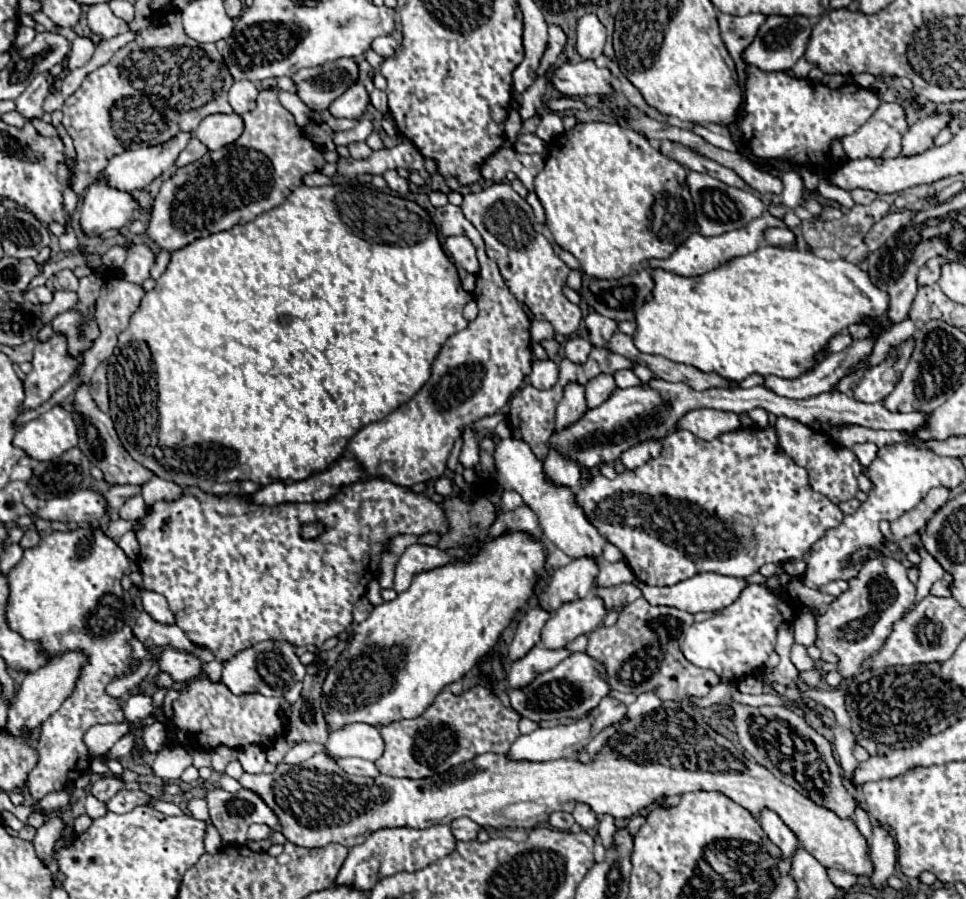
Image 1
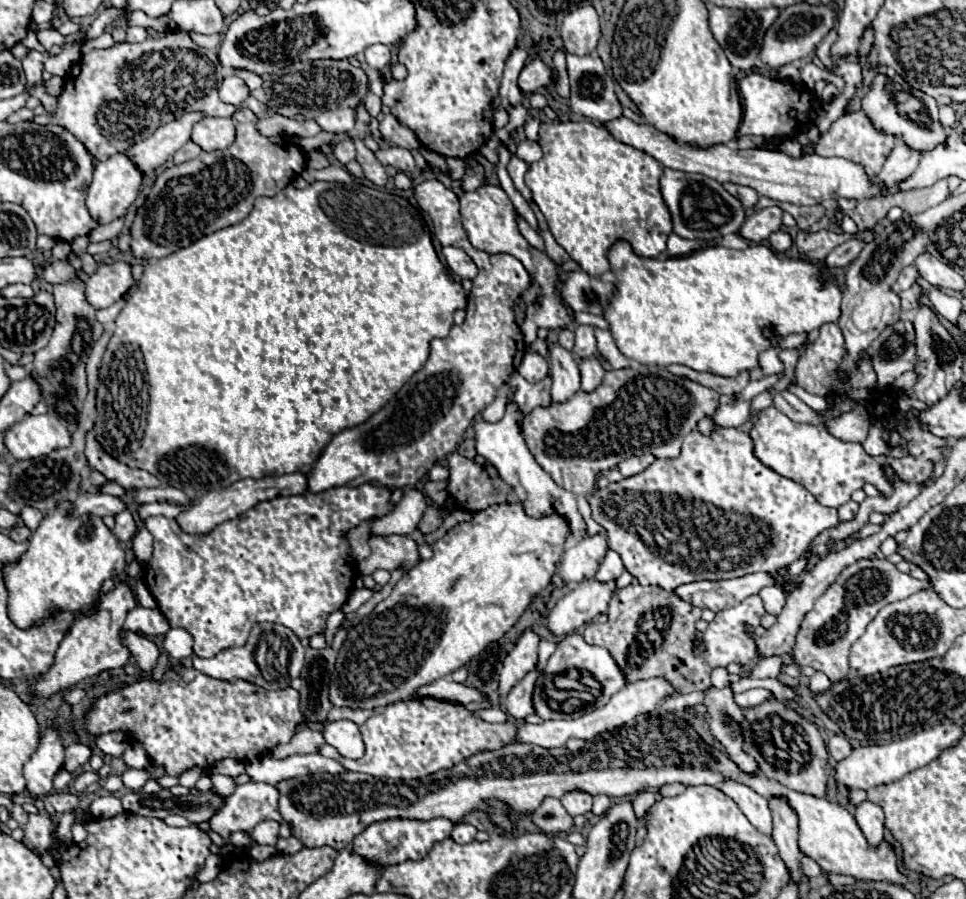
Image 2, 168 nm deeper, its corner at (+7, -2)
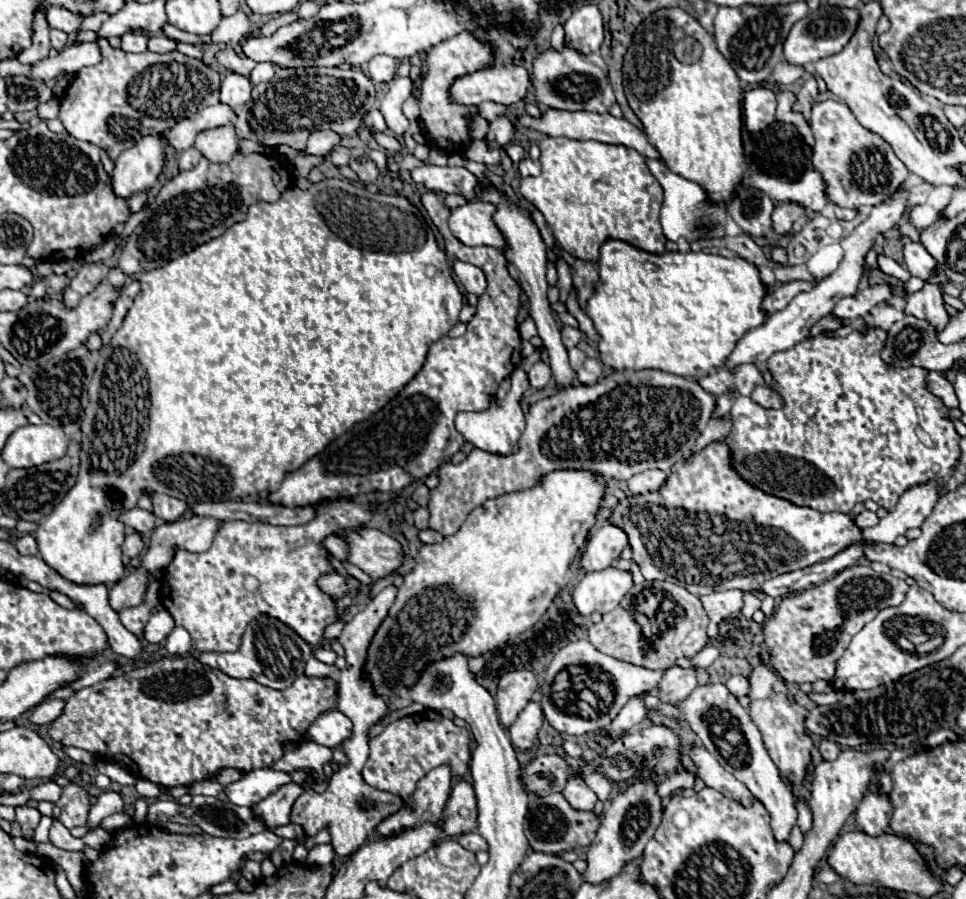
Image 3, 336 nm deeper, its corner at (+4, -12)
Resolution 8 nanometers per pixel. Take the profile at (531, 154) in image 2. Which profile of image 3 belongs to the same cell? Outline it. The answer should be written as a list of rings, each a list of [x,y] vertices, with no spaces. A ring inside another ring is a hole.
[[[524,158],[524,160],[518,164],[518,170],[520,170],[520,176],[522,178],[538,176],[538,174],[540,174],[540,162],[538,162],[538,160],[532,160],[532,158]]]

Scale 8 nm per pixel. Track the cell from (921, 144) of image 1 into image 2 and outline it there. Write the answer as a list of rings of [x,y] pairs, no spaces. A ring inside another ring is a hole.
[[[897,138],[893,152],[889,154],[887,162],[883,164],[883,170],[877,174],[879,182],[885,188],[895,188],[895,184],[899,184],[899,180],[905,180],[907,176],[911,176],[911,172],[915,170],[915,164],[919,162],[921,152],[909,148],[907,144],[903,144],[901,138]]]

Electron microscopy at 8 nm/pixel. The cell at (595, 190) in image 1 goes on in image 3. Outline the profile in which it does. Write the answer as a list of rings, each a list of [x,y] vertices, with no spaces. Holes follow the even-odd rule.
[[[542,138],[540,140],[540,176],[528,176],[520,184],[522,196],[532,202],[546,218],[556,242],[574,258],[598,260],[598,250],[602,242],[608,238],[624,240],[640,250],[662,254],[666,248],[666,236],[660,228],[660,198],[662,198],[662,186],[658,180],[650,174],[644,156],[640,156],[634,148],[622,146],[622,144],[604,144],[596,140],[570,140],[570,138]]]

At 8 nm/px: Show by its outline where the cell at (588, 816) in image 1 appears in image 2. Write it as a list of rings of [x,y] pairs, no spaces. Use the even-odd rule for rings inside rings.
[[[567,792],[567,796],[561,796],[561,804],[571,816],[581,816],[591,812],[591,802],[593,798],[587,796],[585,792]]]

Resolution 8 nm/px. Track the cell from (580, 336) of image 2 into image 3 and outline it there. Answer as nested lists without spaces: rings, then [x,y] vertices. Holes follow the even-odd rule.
[[[570,348],[570,350],[568,350],[568,360],[570,360],[572,370],[576,372],[578,368],[582,368],[582,364],[584,364],[584,360],[586,360],[586,354],[584,354],[582,350],[578,350],[578,348]]]

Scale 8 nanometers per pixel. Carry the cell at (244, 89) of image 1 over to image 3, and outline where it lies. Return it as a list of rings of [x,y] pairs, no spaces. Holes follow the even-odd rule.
[[[228,72],[220,84],[220,102],[240,108],[250,100],[250,90],[252,90],[252,84],[246,76]]]

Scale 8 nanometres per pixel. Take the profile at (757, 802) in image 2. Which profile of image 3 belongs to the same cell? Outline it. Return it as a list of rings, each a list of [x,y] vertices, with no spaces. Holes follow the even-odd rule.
[[[692,744],[688,748],[688,754],[698,770],[698,776],[706,782],[706,786],[726,794],[730,800],[738,800],[738,802],[754,802],[754,796],[750,794],[750,790],[746,790],[746,786],[742,786],[742,782],[738,782],[730,772],[726,772],[720,762],[700,744]]]

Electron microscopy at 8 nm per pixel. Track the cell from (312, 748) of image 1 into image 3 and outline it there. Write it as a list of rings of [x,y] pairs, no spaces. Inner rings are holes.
[[[424,710],[388,724],[382,734],[370,740],[370,756],[362,768],[362,776],[366,784],[376,790],[408,798],[418,780],[442,762],[450,762],[454,778],[466,774],[470,762],[470,732],[466,728],[458,728],[452,720],[434,710]]]

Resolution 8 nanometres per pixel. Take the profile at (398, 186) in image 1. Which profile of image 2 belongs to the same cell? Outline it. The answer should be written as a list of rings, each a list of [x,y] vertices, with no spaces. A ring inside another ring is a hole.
[[[355,138],[355,148],[357,148],[357,162],[361,164],[365,176],[367,176],[373,184],[385,186],[387,180],[389,180],[389,176],[387,176],[385,168],[377,162],[375,154],[373,154],[369,148],[365,148],[365,144],[363,144],[359,138]]]

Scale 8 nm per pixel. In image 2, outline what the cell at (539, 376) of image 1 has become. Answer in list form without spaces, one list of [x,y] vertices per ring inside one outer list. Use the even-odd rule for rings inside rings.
[[[527,352],[521,366],[517,368],[517,372],[527,382],[541,382],[549,374],[549,362],[543,356],[535,354],[535,352]]]

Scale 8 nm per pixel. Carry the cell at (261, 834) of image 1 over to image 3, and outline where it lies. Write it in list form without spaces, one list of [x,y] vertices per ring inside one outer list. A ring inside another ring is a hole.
[[[286,824],[286,826],[278,826],[272,830],[274,834],[278,834],[280,838],[300,838],[304,834],[304,828],[300,824]]]

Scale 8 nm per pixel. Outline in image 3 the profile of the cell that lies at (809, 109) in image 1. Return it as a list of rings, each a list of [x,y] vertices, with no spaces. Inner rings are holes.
[[[754,88],[744,94],[744,124],[752,136],[758,134],[774,122],[776,96],[772,90]]]

